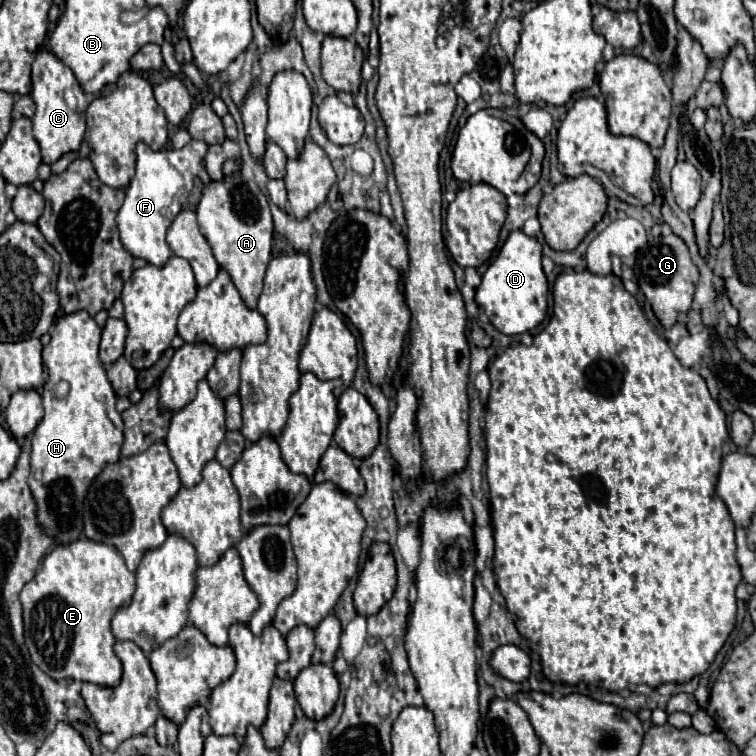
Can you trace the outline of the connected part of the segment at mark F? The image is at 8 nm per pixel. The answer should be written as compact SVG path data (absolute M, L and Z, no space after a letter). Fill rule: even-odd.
M191 140L181 150L167 148L159 152L151 150L143 142L137 144L137 174L127 186L125 202L117 214L121 244L133 258L143 258L147 264L159 268L171 258L171 248L167 248L165 234L187 202L207 148L209 146L203 140Z

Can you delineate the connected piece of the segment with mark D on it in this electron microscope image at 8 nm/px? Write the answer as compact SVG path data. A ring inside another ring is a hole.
M513 230L485 270L483 282L475 290L475 302L483 308L499 332L523 334L535 330L545 320L547 294L549 284L541 268L541 244L521 230Z

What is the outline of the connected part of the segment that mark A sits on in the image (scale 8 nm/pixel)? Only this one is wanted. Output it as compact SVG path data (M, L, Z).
M233 172L225 176L223 182L209 182L203 188L203 196L197 206L197 222L213 248L219 268L231 276L245 306L255 310L263 290L263 276L271 260L273 240L273 220L265 194L255 182L245 180L241 172Z

